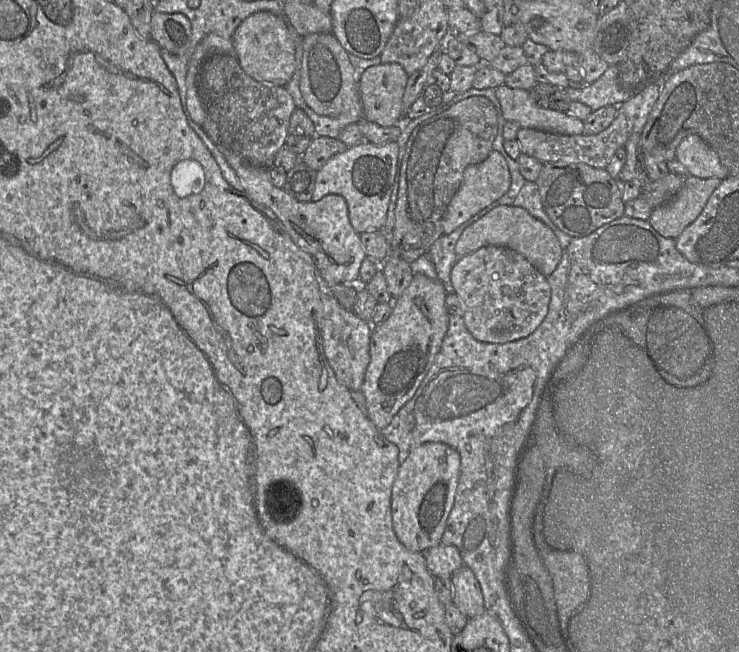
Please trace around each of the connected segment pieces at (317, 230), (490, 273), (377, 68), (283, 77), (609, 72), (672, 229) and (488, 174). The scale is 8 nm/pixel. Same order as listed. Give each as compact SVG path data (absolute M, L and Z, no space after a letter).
M222 149L222 155L234 169L239 177L245 191L254 201L270 209L279 219L286 231L291 235L293 241L307 253L309 253L316 264L319 278L324 285L324 291L328 291L325 286L332 286L337 283L359 283L359 271L363 260L367 257L361 244L360 234L351 225L348 215L346 200L338 194L328 194L317 202L298 201L289 195L284 189L277 188L271 182L269 168L252 166L234 153Z
M486 246L471 254L458 258L451 270L450 279L454 288L454 293L462 301L465 307L464 314L462 316L465 326L477 341L504 344L525 338L537 329L548 312L551 289L548 284L547 277L538 271L523 255L509 248L501 246Z
M380 63L366 68L359 80L364 119L382 127L398 125L402 119L402 97L408 77L397 63Z
M268 11L256 12L241 22L231 40L235 58L251 78L275 86L285 86L291 80L296 70L296 51L285 17Z
M609 65L603 75L593 83L585 84L581 88L568 86L564 90L572 101L581 102L592 111L608 105L622 104L636 93L621 86L617 65Z
M688 176L675 198L652 210L649 224L665 238L676 239L702 212L721 179Z
M492 150L484 161L468 166L461 185L449 202L442 218L442 233L448 235L474 215L501 198L510 188L511 176L504 157Z

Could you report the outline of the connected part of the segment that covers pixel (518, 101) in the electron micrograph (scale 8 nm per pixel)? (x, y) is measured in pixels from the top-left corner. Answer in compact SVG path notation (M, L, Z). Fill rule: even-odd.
M498 86L496 97L506 121L517 122L523 128L532 128L562 135L583 134L584 123L563 111L541 108L531 97L530 91Z

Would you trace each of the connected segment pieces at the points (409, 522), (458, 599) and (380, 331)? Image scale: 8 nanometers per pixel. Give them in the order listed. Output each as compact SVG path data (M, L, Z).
M425 443L399 466L391 489L391 517L398 540L410 551L426 553L440 543L455 501L460 455L443 443Z
M463 565L452 577L453 601L459 610L471 619L485 612L479 582L470 568Z
M413 274L409 286L392 304L389 318L373 327L370 362L361 392L365 397L368 419L378 428L387 427L399 410L412 398L439 352L448 329L449 314L442 283L424 274Z

